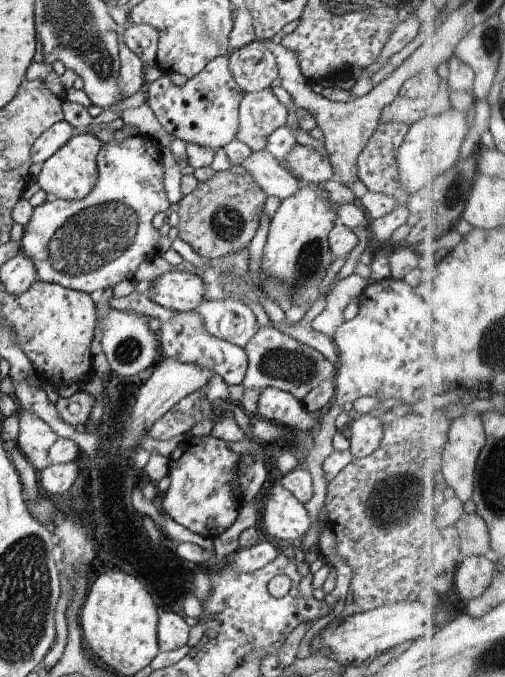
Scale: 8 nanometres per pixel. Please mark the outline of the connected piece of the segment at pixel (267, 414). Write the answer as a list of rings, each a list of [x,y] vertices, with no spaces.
[[[264,387],[259,396],[257,415],[268,422],[274,422],[278,426],[284,426],[304,433],[316,433],[320,427],[320,421],[312,418],[310,413],[290,392],[276,387]]]

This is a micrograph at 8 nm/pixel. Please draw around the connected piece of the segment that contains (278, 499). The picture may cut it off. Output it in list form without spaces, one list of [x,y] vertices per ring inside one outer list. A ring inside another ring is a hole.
[[[281,483],[273,486],[267,495],[262,520],[268,534],[280,540],[299,543],[312,526],[306,506]]]

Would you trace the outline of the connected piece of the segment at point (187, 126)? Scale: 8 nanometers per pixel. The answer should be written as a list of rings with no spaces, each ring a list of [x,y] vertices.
[[[229,56],[214,58],[184,86],[172,83],[169,74],[146,85],[147,103],[170,136],[212,149],[222,148],[236,139],[239,106],[245,92],[236,84],[228,63]]]

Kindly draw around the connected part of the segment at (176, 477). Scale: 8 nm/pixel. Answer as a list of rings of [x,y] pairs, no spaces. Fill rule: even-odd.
[[[187,437],[178,444],[169,458],[168,477],[170,485],[166,491],[159,491],[162,509],[174,522],[198,534],[202,538],[213,540],[226,532],[236,518],[241,505],[237,497],[236,474],[241,468],[239,453],[232,452],[226,441],[213,437]]]

